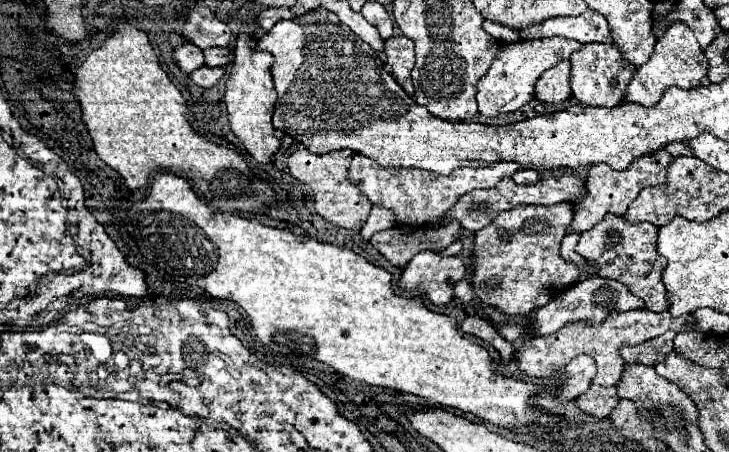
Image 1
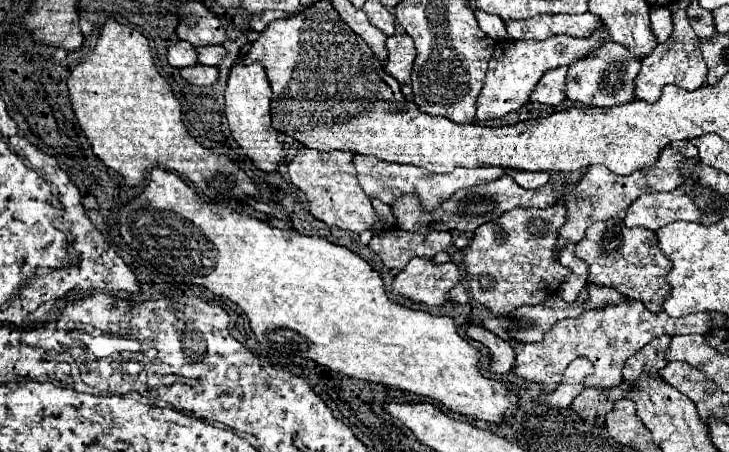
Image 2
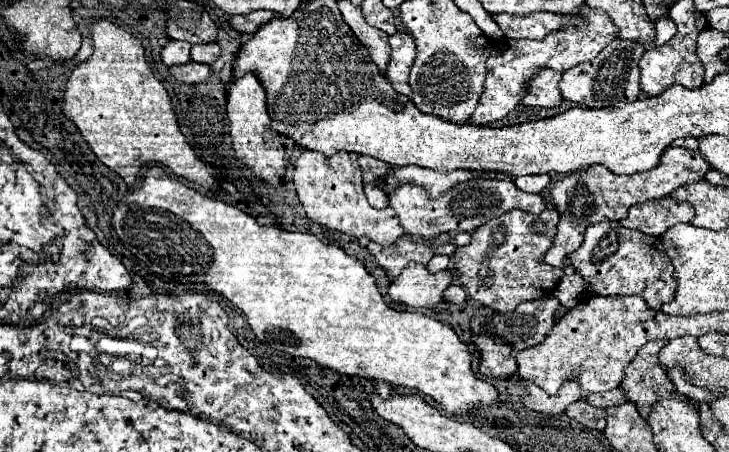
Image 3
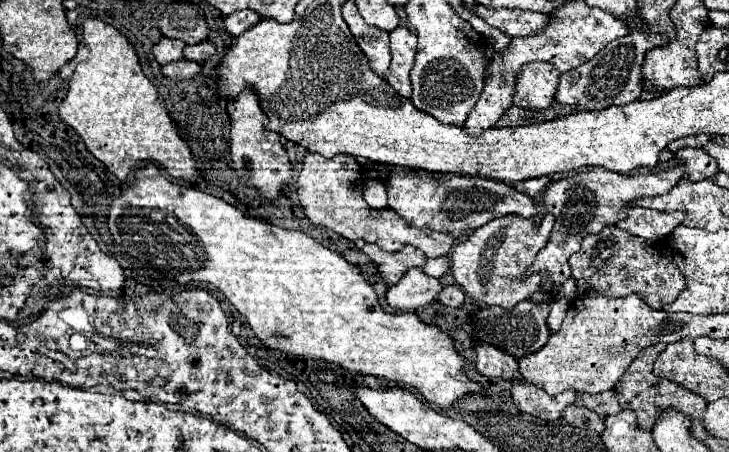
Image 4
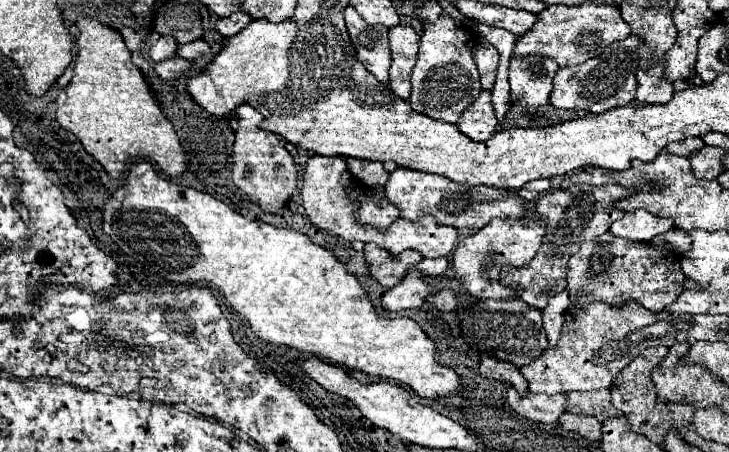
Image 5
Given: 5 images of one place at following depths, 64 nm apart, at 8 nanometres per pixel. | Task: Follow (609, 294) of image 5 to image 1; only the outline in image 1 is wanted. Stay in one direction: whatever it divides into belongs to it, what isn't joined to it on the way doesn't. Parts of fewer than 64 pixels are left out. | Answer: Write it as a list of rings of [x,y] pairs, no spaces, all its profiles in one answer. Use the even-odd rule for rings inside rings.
[[[608,214],[600,224],[580,236],[576,252],[590,264],[596,264],[596,276],[626,284],[626,288],[630,288],[636,298],[644,300],[648,310],[664,312],[668,308],[666,288],[662,284],[666,260],[656,250],[656,232],[658,228],[654,224],[628,224],[622,216]]]

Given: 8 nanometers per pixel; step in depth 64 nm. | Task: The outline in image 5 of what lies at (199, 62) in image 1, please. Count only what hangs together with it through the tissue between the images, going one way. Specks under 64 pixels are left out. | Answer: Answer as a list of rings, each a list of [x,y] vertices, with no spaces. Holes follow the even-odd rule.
[[[160,36],[158,40],[154,40],[152,60],[160,62],[160,60],[172,58],[172,56],[176,56],[176,48],[178,48],[178,42],[172,40],[172,36]]]

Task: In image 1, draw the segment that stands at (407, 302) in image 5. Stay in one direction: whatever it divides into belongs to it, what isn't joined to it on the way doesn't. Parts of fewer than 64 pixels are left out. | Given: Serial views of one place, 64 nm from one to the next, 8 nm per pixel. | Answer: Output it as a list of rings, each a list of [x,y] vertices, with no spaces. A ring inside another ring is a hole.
[[[436,252],[416,254],[404,268],[398,284],[402,290],[416,292],[432,304],[446,304],[452,300],[454,284],[466,276],[460,258],[442,258]]]

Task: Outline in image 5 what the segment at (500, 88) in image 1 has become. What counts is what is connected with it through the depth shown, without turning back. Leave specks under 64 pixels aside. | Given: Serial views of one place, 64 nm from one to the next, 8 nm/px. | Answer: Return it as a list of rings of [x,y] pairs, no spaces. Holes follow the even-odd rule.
[[[584,2],[576,8],[566,6],[548,6],[544,12],[536,16],[536,24],[532,26],[532,32],[526,32],[514,46],[516,58],[528,56],[528,54],[540,54],[554,58],[562,68],[564,66],[576,66],[584,64],[590,58],[600,56],[604,48],[612,42],[624,40],[632,34],[632,28],[622,20],[620,10],[614,4],[596,4],[596,2]],[[482,90],[480,96],[462,112],[456,126],[470,140],[486,142],[490,136],[494,136],[498,132],[498,130],[494,130],[496,124],[498,124],[498,120],[496,120],[492,102],[490,102],[490,92]]]

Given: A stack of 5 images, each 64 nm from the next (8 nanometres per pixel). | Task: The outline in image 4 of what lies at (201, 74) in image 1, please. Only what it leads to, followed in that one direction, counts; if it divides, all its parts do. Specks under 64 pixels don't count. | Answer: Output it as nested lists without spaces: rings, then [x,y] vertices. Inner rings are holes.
[[[176,60],[172,64],[160,66],[160,72],[172,80],[188,80],[200,72],[200,64],[190,62],[190,60]]]

